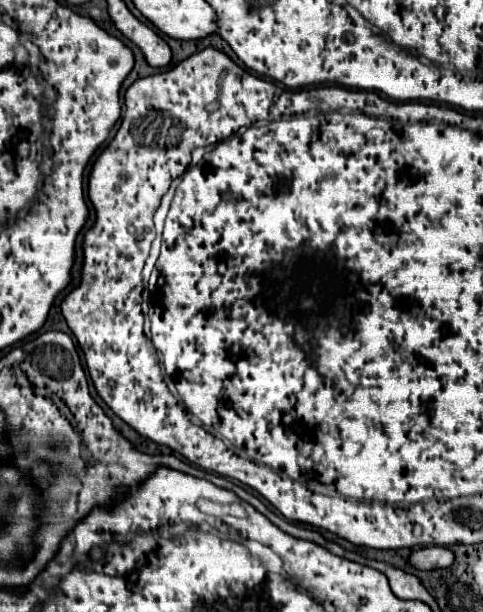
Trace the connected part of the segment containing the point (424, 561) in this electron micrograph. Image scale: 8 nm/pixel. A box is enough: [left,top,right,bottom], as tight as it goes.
[410,547,456,571]

